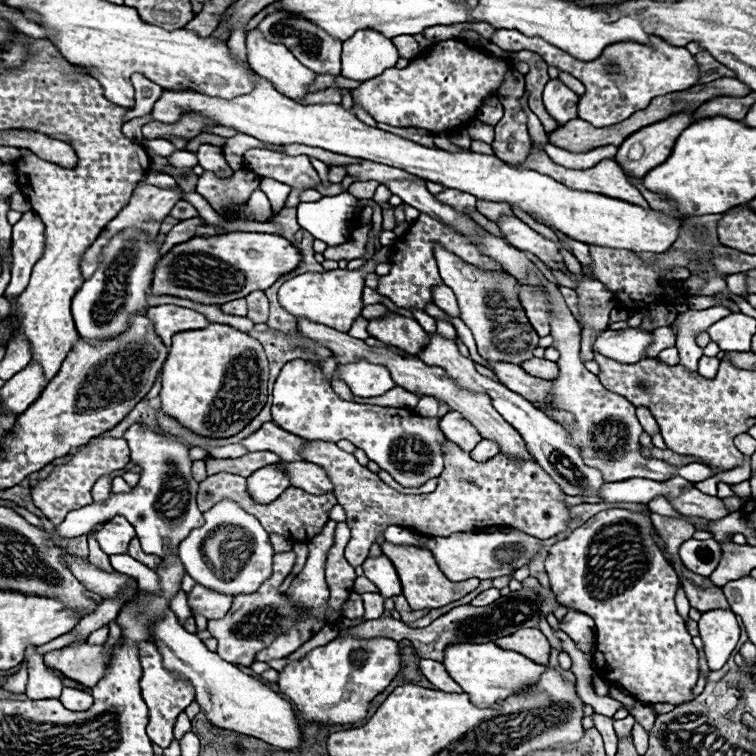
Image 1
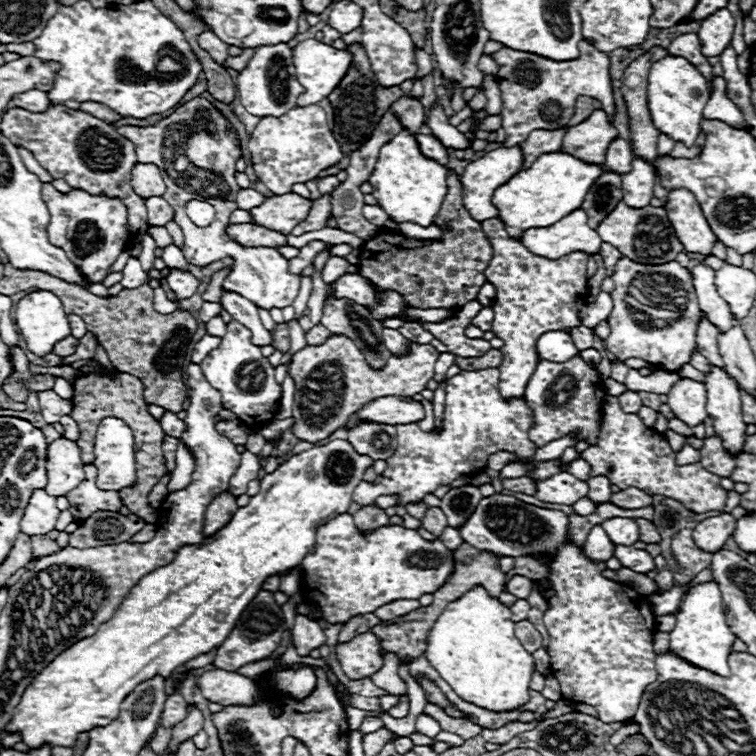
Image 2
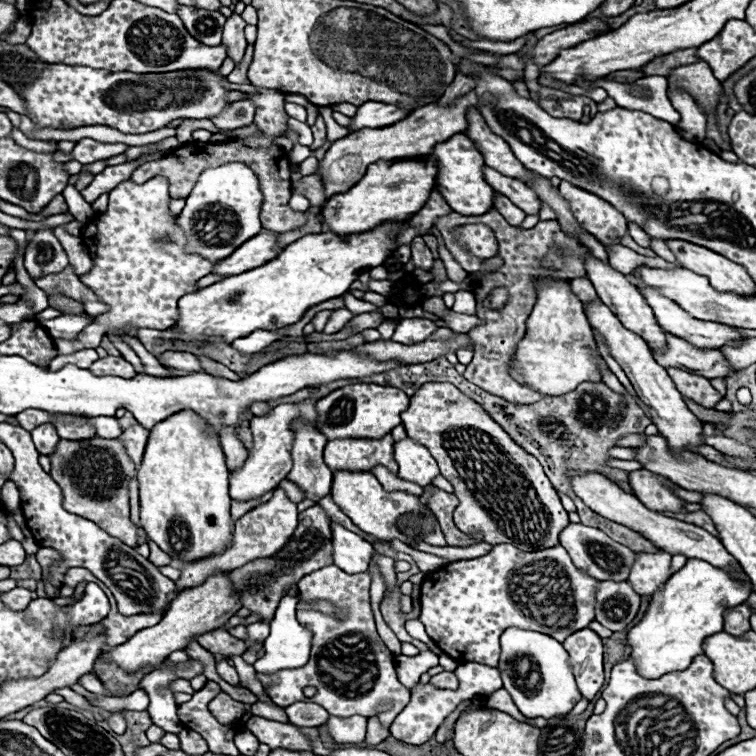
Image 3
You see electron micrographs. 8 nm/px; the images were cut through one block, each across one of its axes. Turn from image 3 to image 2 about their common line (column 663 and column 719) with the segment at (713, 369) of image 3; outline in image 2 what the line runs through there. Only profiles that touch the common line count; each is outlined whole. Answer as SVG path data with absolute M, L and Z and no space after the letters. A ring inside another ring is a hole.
M704 316L698 324L698 330L696 330L696 348L698 352L708 358L712 364L716 366L724 366L722 362L722 356L720 356L720 350L718 350L718 342L716 342L716 334L718 334L718 328Z

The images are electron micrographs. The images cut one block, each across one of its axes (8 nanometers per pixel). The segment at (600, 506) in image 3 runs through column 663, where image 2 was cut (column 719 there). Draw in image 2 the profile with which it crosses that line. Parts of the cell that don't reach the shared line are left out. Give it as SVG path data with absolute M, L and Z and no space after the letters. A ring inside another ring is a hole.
M722 512L720 516L712 516L712 518L698 522L692 536L694 536L694 542L702 550L718 552L718 550L722 550L724 542L730 538L734 526L736 526L734 516L728 514L728 512Z

